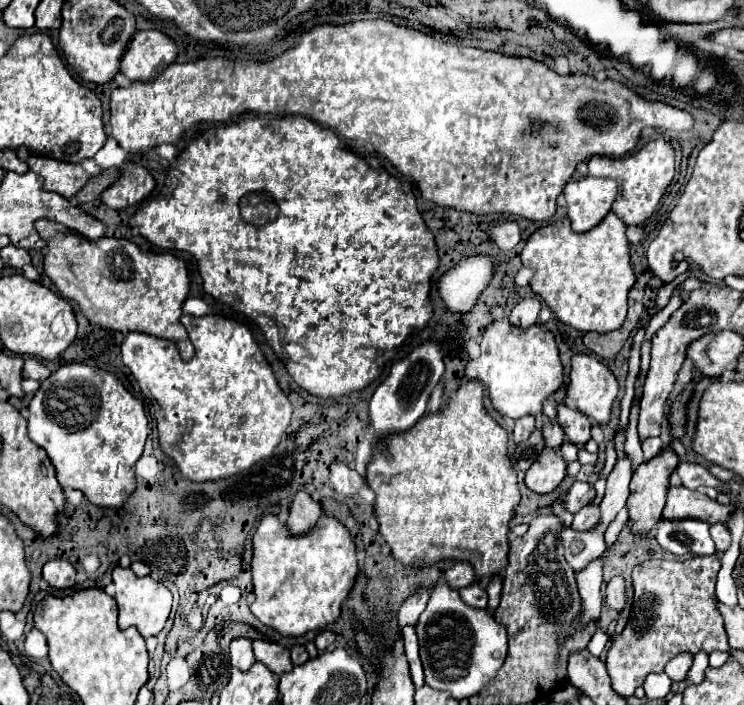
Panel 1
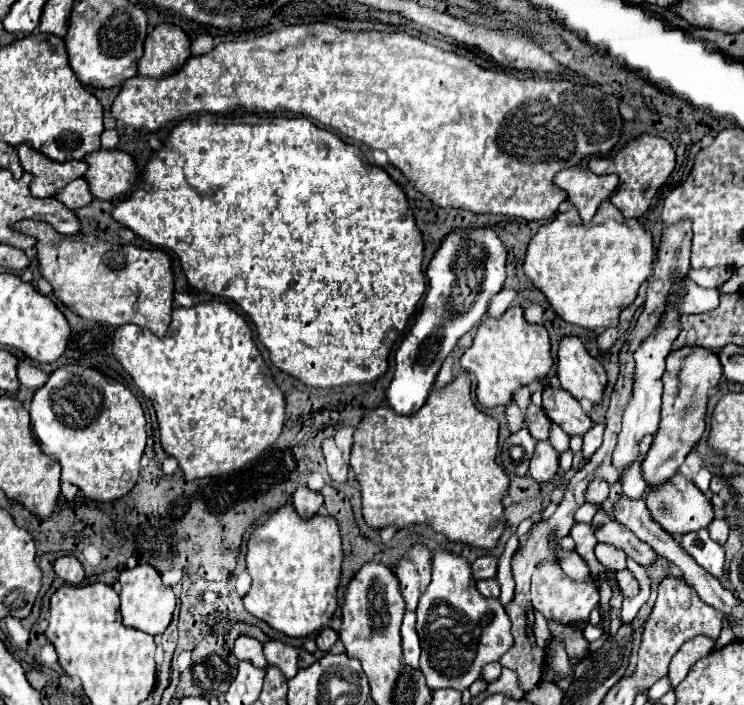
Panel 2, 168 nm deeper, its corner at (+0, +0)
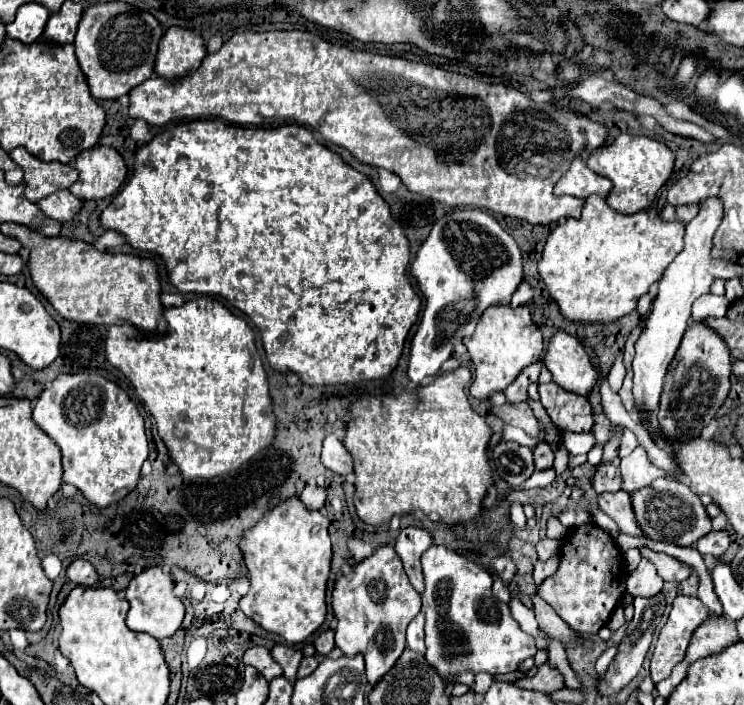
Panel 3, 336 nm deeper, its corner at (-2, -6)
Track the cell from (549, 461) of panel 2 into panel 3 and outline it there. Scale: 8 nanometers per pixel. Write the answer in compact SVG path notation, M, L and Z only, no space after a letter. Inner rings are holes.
M539 442L535 446L533 454L535 454L535 468L545 470L545 468L553 466L553 448L547 442Z

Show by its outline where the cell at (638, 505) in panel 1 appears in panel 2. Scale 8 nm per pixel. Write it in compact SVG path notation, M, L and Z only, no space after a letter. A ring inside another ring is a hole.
M683 348L667 356L667 370L663 374L663 406L661 424L653 436L653 446L647 452L641 472L647 488L659 488L671 476L677 474L685 456L693 450L705 430L705 406L709 398L709 388L717 386L723 370L715 352L705 348Z

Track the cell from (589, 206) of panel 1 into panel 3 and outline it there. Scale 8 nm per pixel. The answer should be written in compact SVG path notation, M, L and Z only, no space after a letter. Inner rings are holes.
M577 156L569 170L559 178L559 182L555 184L553 194L571 194L571 196L579 196L579 198L587 198L591 194L599 194L601 198L605 198L611 190L611 182L589 170L587 164L583 162L581 156Z

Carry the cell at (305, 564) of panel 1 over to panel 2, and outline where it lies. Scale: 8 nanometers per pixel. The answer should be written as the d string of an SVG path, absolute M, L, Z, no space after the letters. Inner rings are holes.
M285 504L277 512L269 516L269 520L255 528L247 544L247 572L253 578L249 594L243 598L245 608L267 622L271 628L293 636L305 638L309 634L319 632L329 626L333 612L337 610L337 586L341 582L341 564L343 564L343 548L341 548L341 532L339 524L333 516L317 514L311 520L303 520L297 516L291 504Z

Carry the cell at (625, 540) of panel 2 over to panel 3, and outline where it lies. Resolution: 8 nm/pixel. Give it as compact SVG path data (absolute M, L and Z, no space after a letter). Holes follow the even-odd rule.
M643 548L641 554L645 558L649 558L657 566L657 572L665 580L687 580L691 576L691 572L693 572L691 566L687 566L687 564L679 562L677 558L671 558L667 554L657 554L657 552L649 550L649 548Z

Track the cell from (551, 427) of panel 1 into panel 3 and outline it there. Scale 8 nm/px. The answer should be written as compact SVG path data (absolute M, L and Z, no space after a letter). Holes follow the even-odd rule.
M505 402L503 406L493 406L493 414L499 416L505 424L519 426L529 436L537 436L539 434L539 422L533 416L533 412L531 412L531 408L529 408L527 402L519 402L519 404Z

